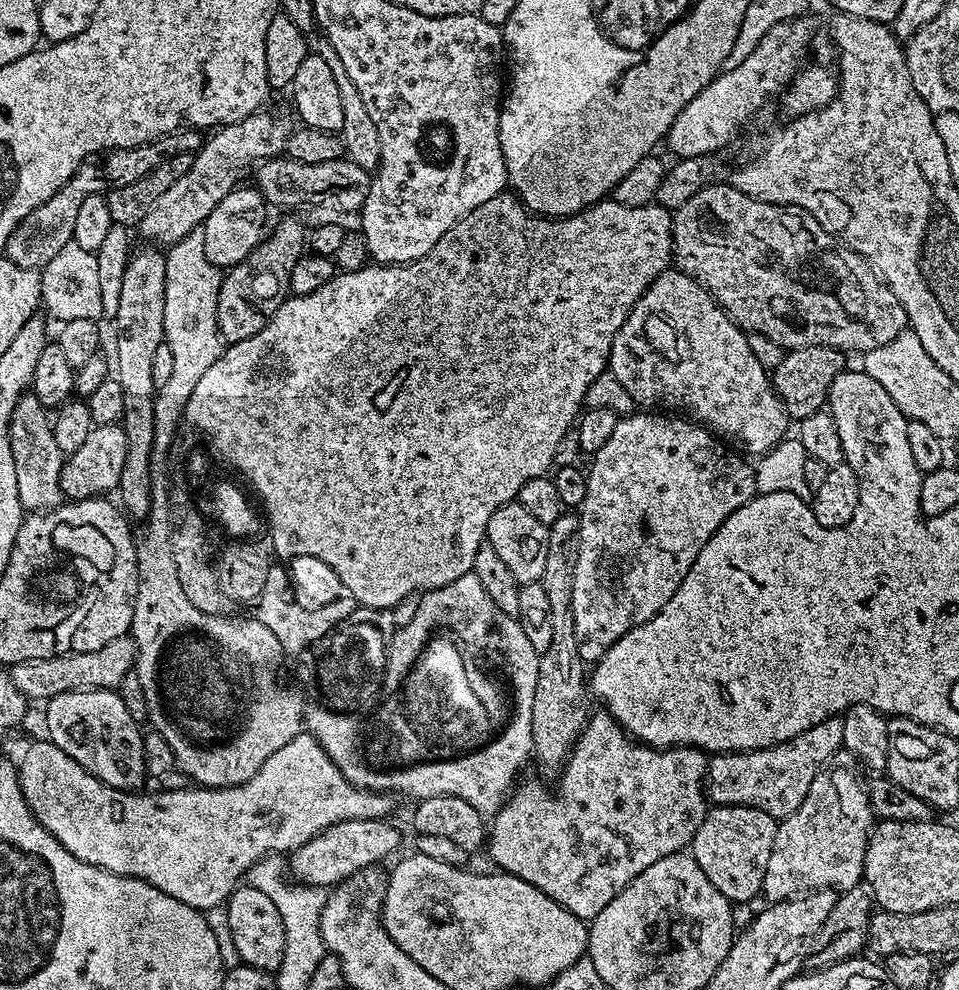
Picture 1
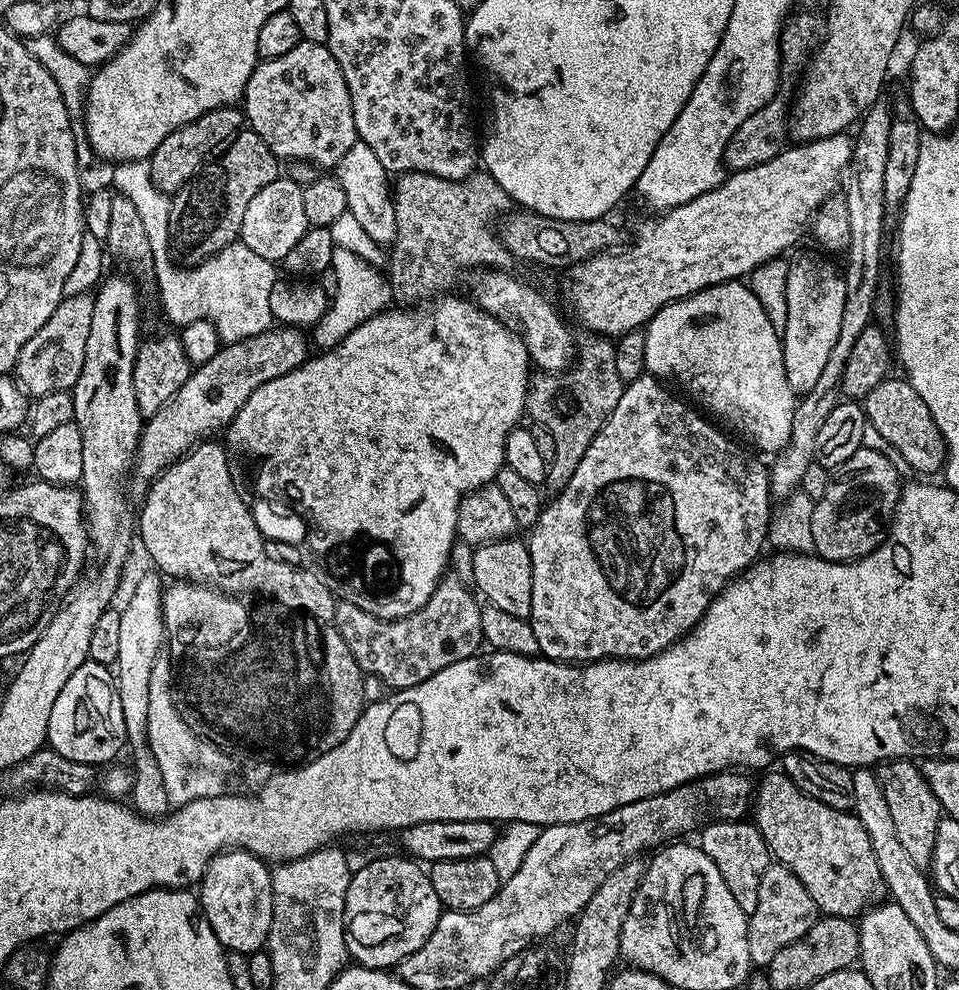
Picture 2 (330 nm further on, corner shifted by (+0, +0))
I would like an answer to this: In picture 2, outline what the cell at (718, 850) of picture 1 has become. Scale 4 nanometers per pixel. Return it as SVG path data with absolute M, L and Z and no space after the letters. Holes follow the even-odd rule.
M740 820L708 822L699 829L699 836L698 847L710 858L710 862L714 862L714 866L718 866L718 874L722 874L722 882L730 886L734 902L738 902L738 906L750 914L754 906L758 906L758 886L770 863L768 844L756 829L755 823Z

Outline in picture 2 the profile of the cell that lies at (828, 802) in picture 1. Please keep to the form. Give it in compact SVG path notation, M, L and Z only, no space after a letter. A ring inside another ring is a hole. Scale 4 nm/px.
M780 862L769 863L760 879L758 906L754 906L748 918L748 941L753 965L768 966L776 951L802 938L817 922L818 909L808 884L800 881L801 877L788 868L791 867Z

